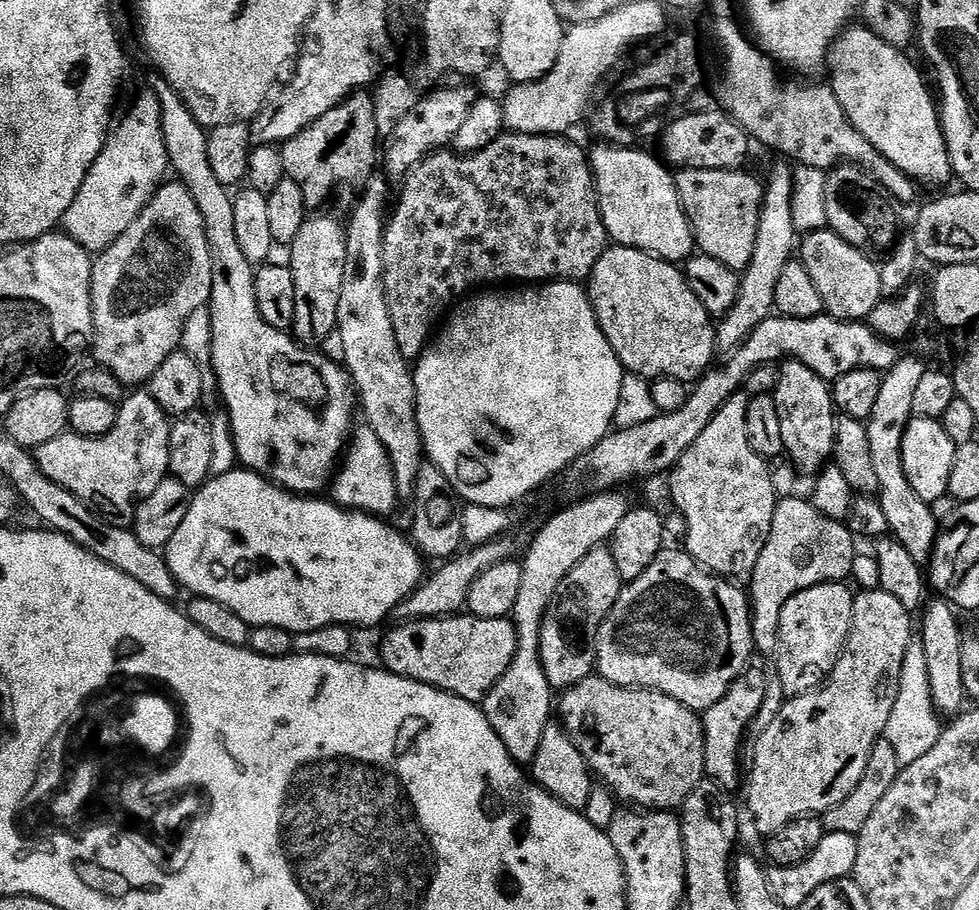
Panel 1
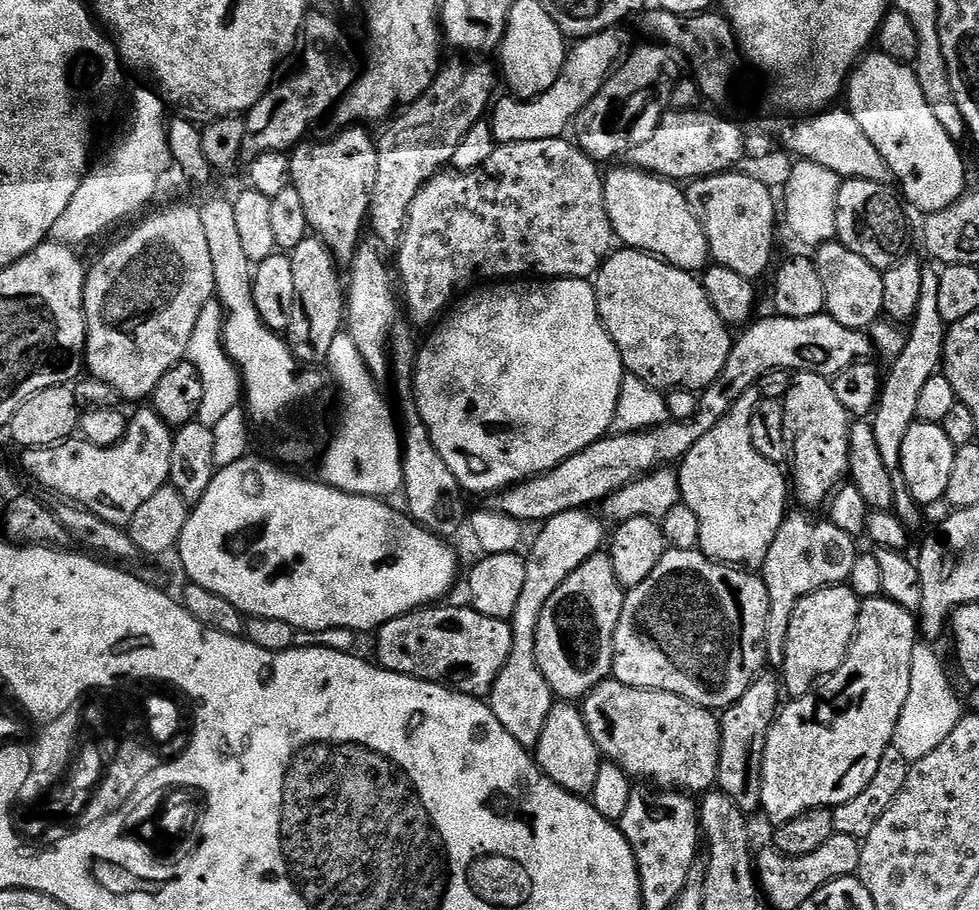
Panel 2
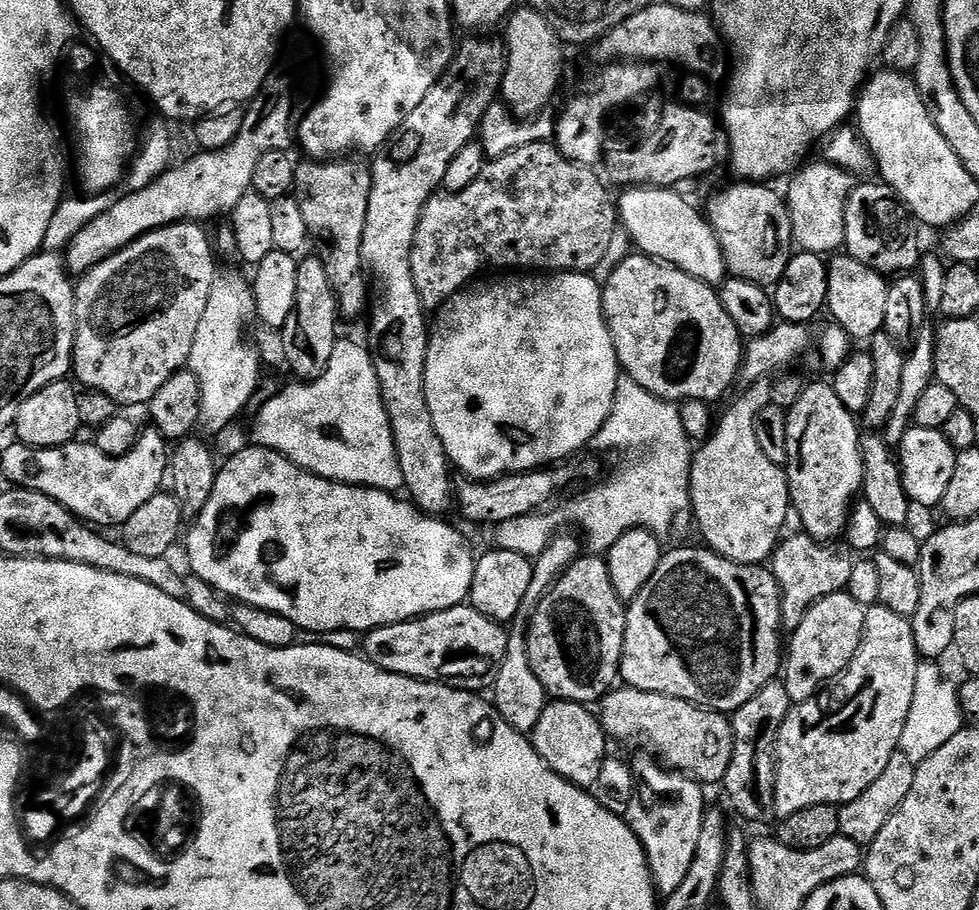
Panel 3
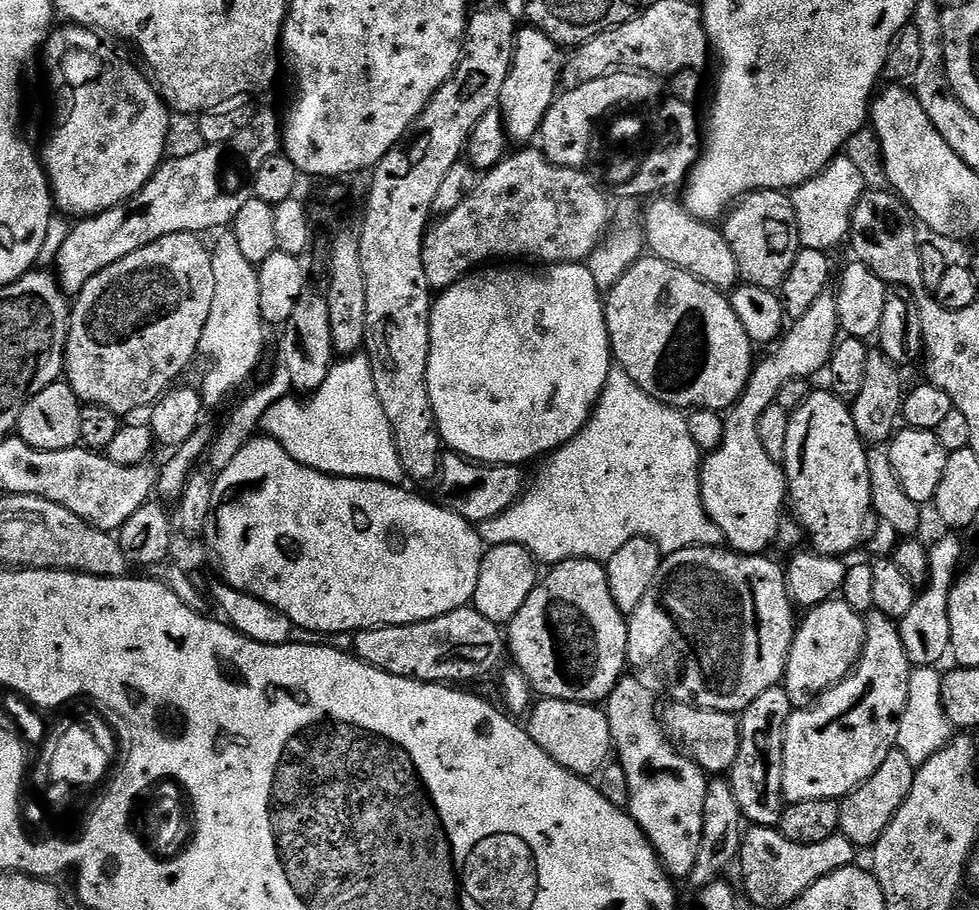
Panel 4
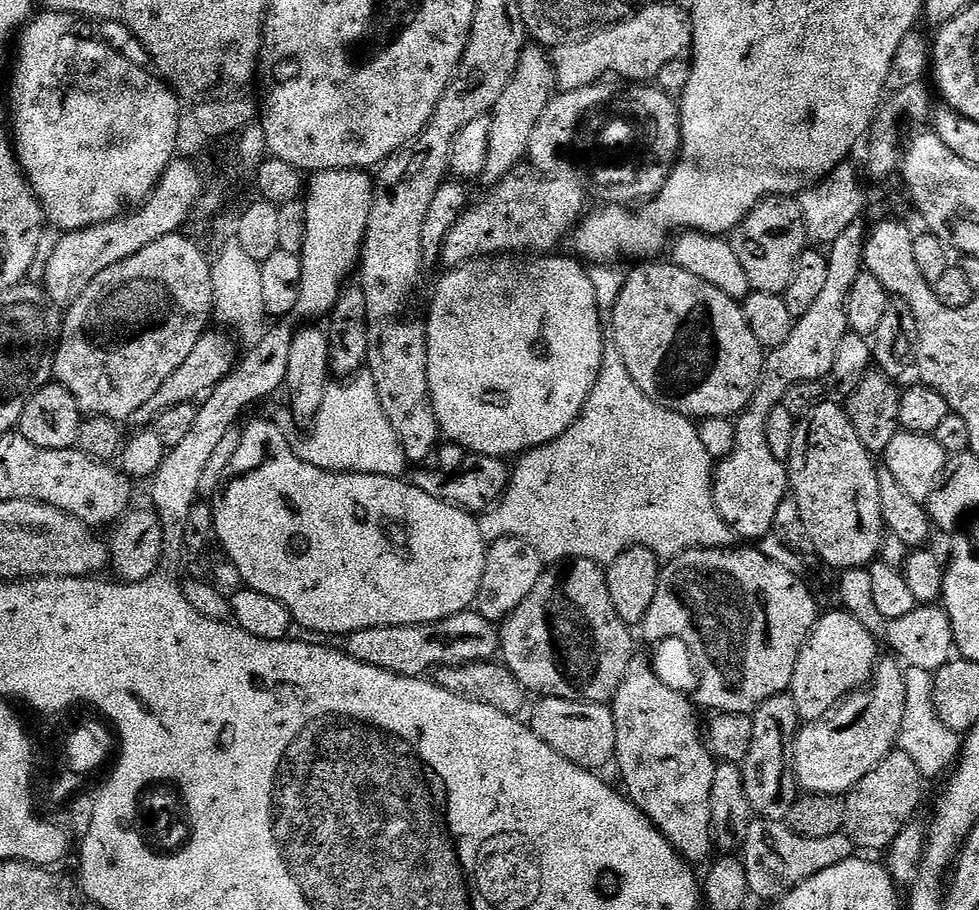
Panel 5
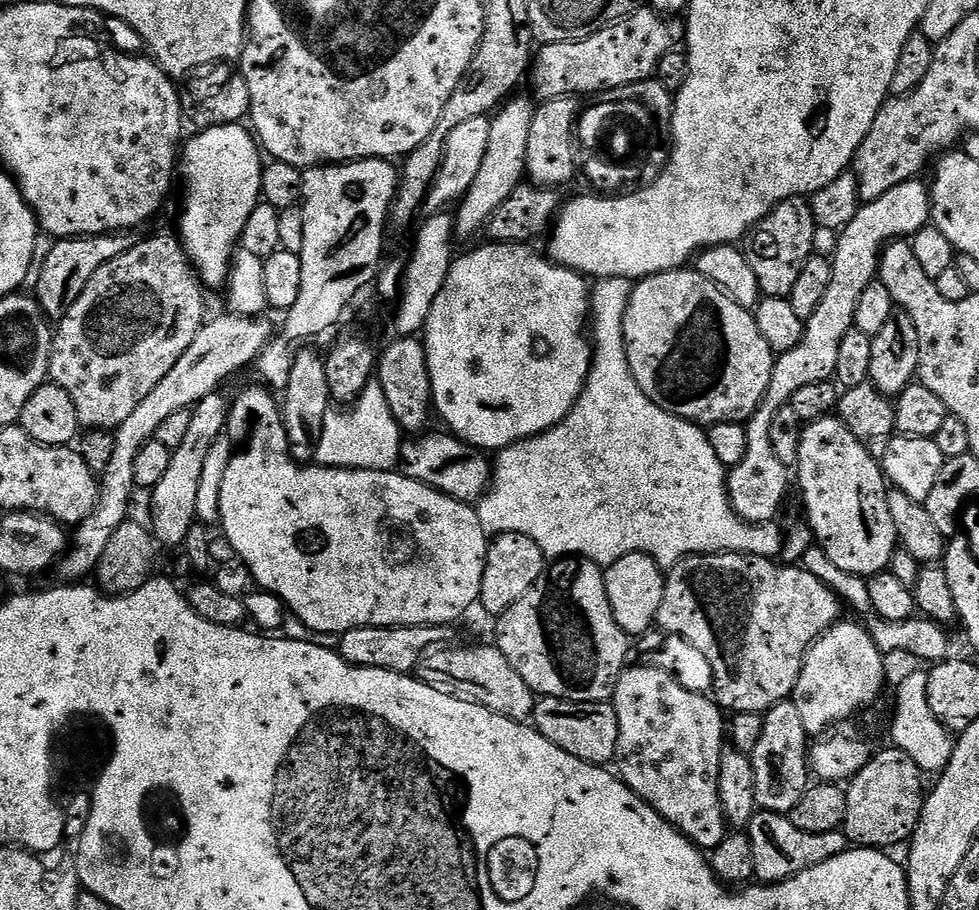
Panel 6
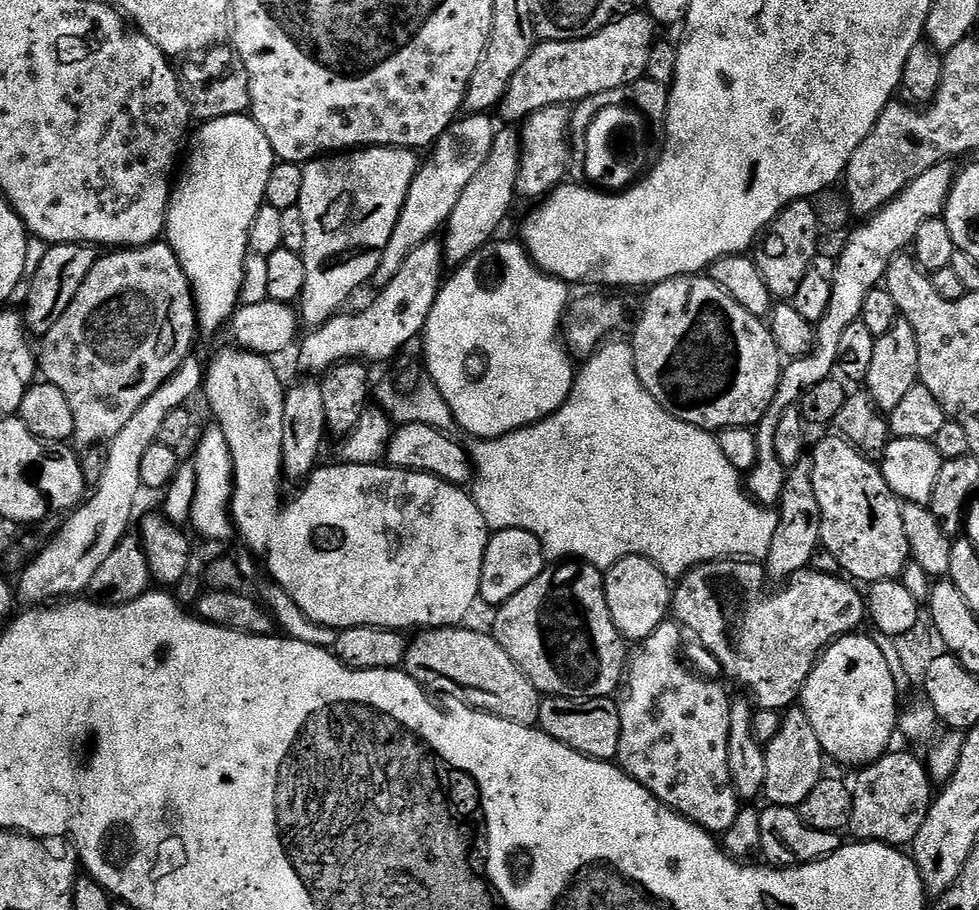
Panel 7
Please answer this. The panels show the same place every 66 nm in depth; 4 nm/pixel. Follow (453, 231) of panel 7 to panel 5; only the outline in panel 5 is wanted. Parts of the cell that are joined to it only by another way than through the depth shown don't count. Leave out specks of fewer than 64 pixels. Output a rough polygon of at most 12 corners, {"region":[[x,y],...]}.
{"region":[[525,47],[490,113],[483,183],[525,163],[552,101],[549,53]]}

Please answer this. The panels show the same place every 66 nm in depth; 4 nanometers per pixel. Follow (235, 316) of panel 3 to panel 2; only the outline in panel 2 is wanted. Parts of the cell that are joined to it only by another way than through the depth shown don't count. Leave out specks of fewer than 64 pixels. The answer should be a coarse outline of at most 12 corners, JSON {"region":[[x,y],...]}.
{"region":[[202,306],[187,363],[202,378],[198,420],[212,429],[241,407],[242,381],[224,348],[224,309]]}

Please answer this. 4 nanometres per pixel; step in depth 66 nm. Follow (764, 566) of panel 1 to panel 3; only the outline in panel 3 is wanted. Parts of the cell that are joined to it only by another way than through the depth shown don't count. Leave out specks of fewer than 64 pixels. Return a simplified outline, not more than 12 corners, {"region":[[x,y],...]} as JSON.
{"region":[[785,535],[770,561],[780,622],[847,589],[847,543]]}

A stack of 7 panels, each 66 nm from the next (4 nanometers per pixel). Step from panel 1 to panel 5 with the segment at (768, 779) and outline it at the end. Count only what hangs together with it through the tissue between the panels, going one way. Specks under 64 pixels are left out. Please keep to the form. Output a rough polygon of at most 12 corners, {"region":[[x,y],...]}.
{"region":[[905,669],[865,687],[796,733],[805,793],[843,797],[897,747]]}

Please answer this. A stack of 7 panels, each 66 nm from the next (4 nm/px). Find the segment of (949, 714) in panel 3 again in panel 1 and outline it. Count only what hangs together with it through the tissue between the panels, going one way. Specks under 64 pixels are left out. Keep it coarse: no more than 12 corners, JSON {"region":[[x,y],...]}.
{"region":[[913,638],[884,736],[901,765],[934,750],[942,717]]}

